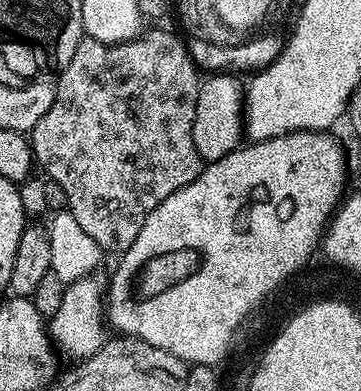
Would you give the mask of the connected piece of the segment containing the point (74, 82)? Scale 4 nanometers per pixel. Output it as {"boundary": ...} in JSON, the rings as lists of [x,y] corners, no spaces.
{"boundary":[[[146,29],[144,33],[129,42],[112,44],[100,42],[88,36],[82,37],[79,48],[75,48],[75,56],[71,56],[71,64],[64,66],[56,75],[55,104],[51,104],[51,108],[44,114],[43,120],[39,120],[39,124],[35,124],[35,128],[31,131],[34,163],[40,169],[41,166],[45,169],[43,174],[48,181],[59,184],[59,188],[63,188],[63,192],[67,192],[67,209],[75,216],[75,220],[79,220],[79,225],[87,232],[87,236],[91,236],[91,240],[95,240],[95,244],[99,244],[102,252],[109,253],[110,250],[113,256],[120,255],[127,248],[131,248],[131,244],[135,244],[135,236],[139,236],[147,216],[151,216],[151,212],[155,212],[155,208],[159,208],[159,204],[163,204],[163,200],[167,200],[167,196],[171,196],[175,192],[179,192],[179,188],[191,184],[191,180],[198,178],[203,169],[203,160],[195,148],[193,139],[195,108],[202,84],[199,71],[191,60],[184,41],[180,42],[169,30],[148,30]]]}

